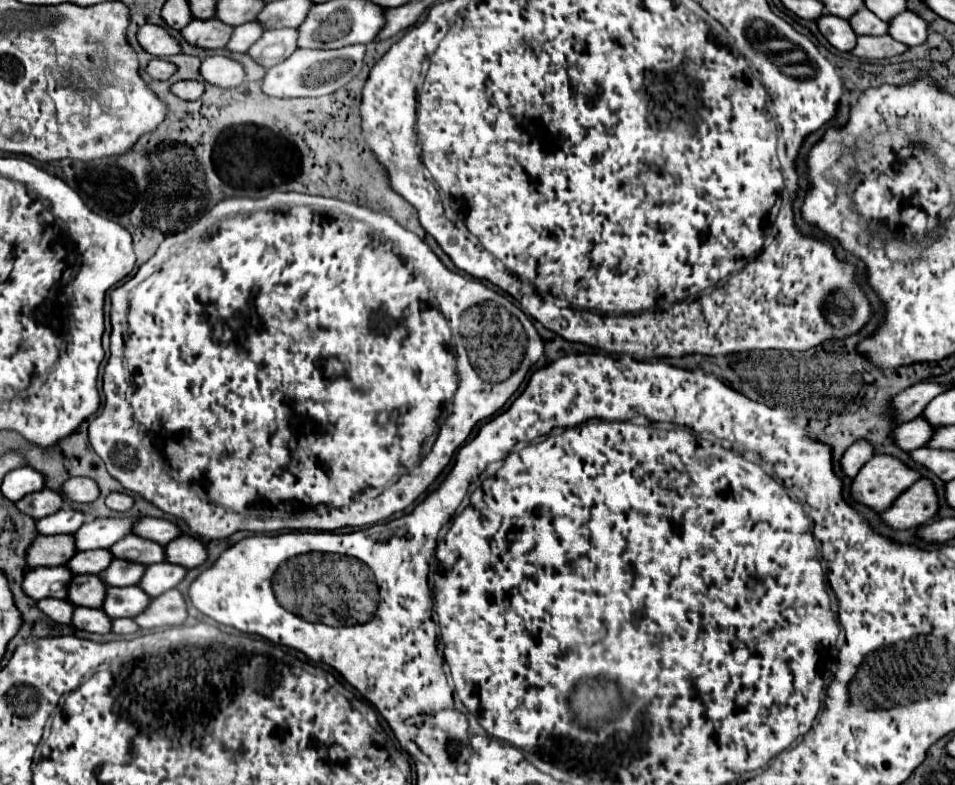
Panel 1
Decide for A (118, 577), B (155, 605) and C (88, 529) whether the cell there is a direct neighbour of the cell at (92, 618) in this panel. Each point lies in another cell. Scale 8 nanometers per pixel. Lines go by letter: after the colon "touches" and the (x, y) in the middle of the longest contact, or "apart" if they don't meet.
A: apart
B: apart
C: apart

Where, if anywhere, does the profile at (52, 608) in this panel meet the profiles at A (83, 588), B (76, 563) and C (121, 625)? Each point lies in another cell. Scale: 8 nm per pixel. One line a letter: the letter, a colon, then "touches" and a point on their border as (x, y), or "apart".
A: touches (70, 603)
B: apart
C: apart

